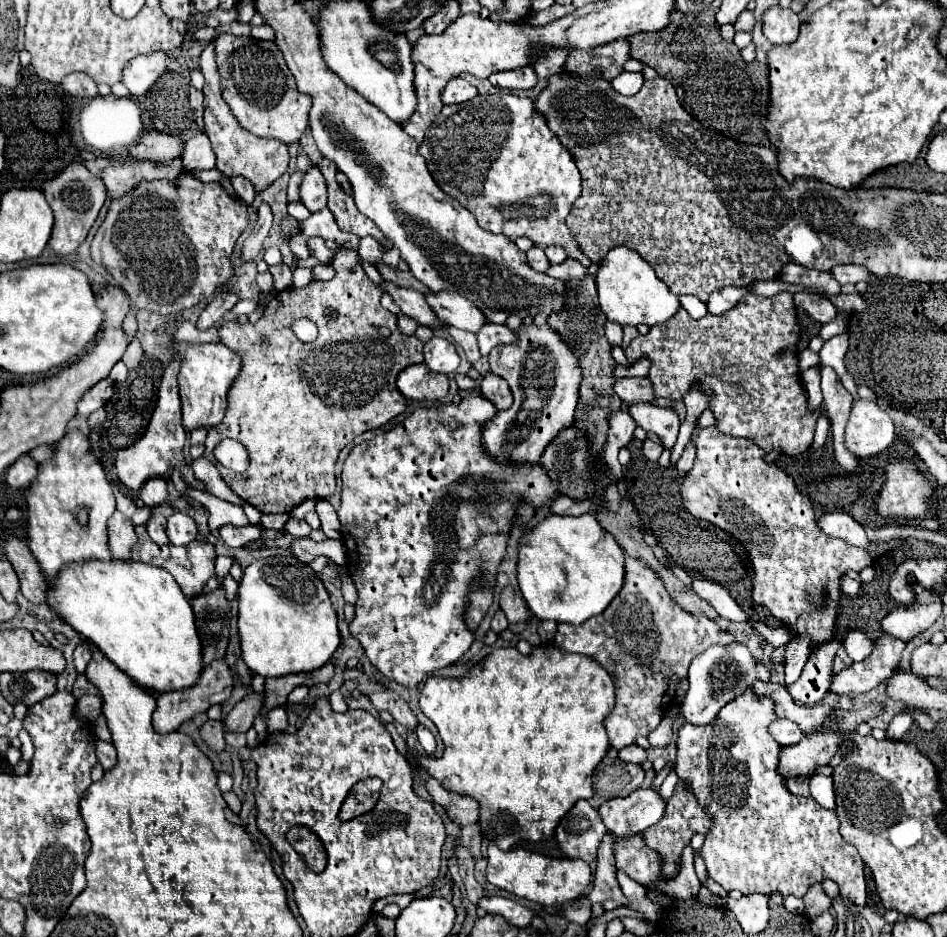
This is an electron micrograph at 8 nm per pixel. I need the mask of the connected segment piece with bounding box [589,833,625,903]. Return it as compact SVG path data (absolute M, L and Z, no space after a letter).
M607 833L601 839L599 845L599 855L597 855L597 871L595 871L595 881L593 881L593 889L589 893L589 901L591 903L603 903L607 899L615 899L619 903L625 901L623 891L619 889L619 883L615 879L615 861L613 861L613 849L615 849L615 835Z

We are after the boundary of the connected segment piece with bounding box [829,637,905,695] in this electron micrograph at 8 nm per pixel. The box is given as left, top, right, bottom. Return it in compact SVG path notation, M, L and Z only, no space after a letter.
M879 637L877 649L873 649L871 657L861 663L853 663L851 667L835 673L829 685L829 691L847 695L847 693L863 693L877 687L881 681L889 679L899 665L899 657L905 649L903 641L895 637Z

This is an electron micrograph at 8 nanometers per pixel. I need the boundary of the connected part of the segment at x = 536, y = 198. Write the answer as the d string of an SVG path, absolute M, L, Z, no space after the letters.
M511 93L477 95L459 105L445 105L425 131L425 141L421 143L419 153L423 155L437 185L471 211L479 227L485 231L503 233L509 241L529 237L535 245L559 245L583 267L591 267L591 261L587 261L581 253L575 237L565 224L573 201L581 195L579 169L569 151L559 143L557 135L549 131L547 119L537 113L535 103L529 97L517 97Z

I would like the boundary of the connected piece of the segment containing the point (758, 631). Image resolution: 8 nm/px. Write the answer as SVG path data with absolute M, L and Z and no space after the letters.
M750 620L749 623L756 635L762 636L769 644L773 644L773 646L786 645L793 637L793 634L785 626L772 629L763 622Z

